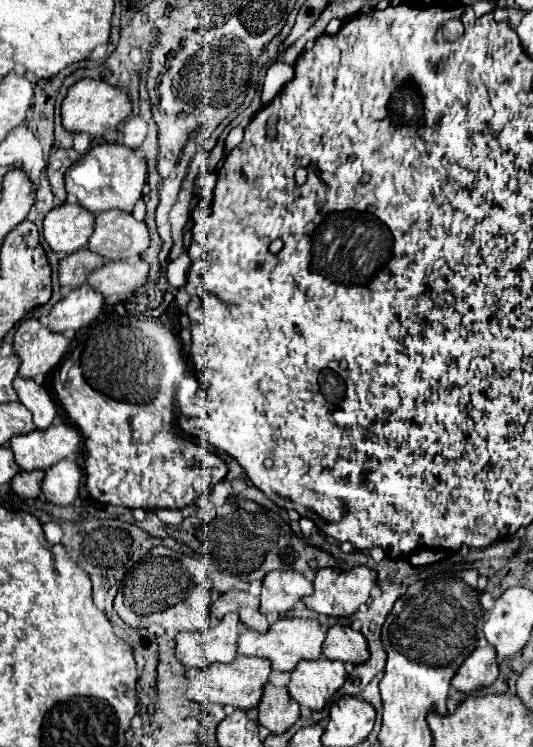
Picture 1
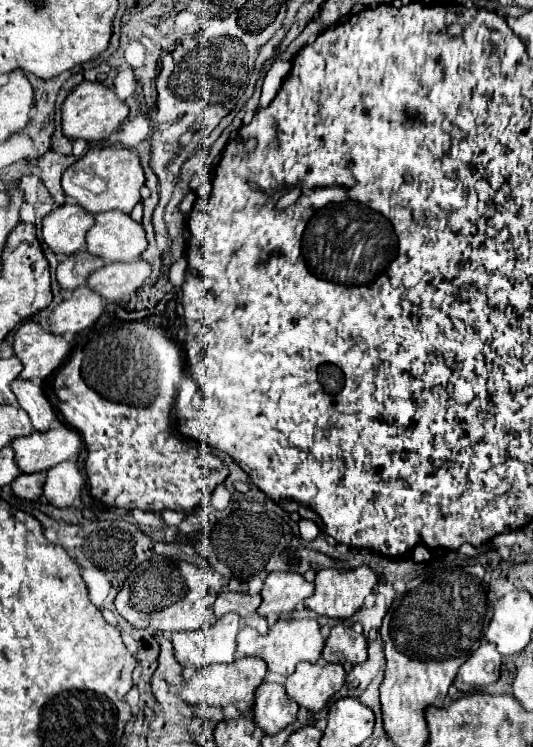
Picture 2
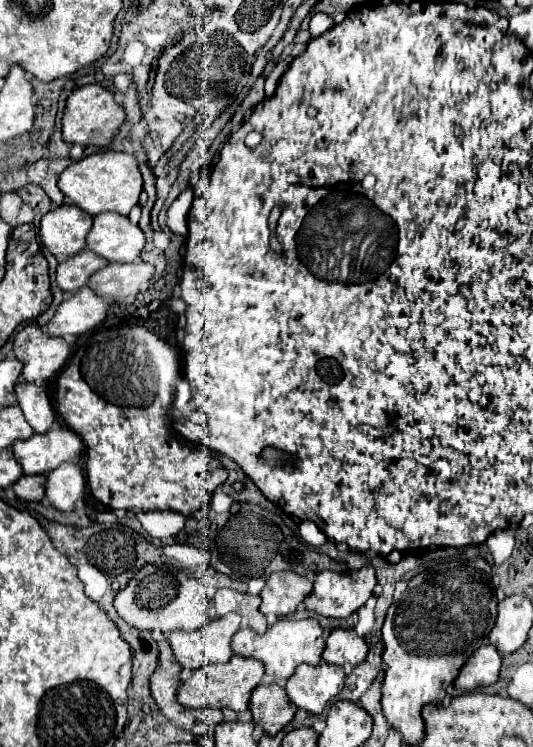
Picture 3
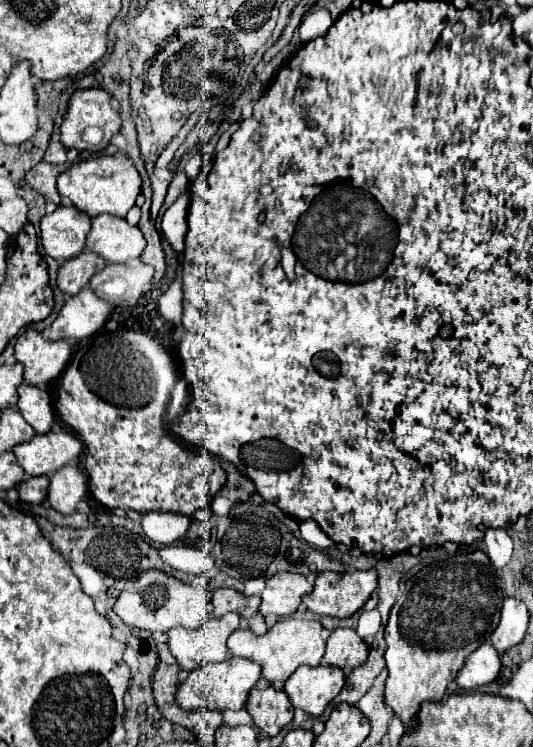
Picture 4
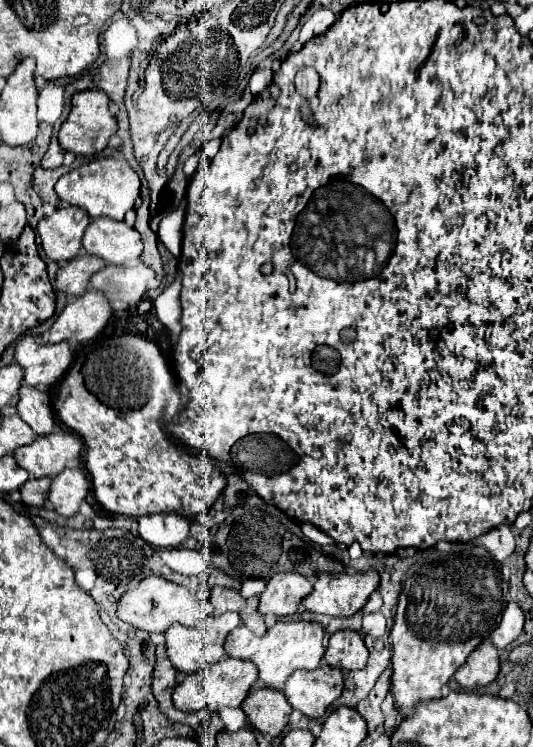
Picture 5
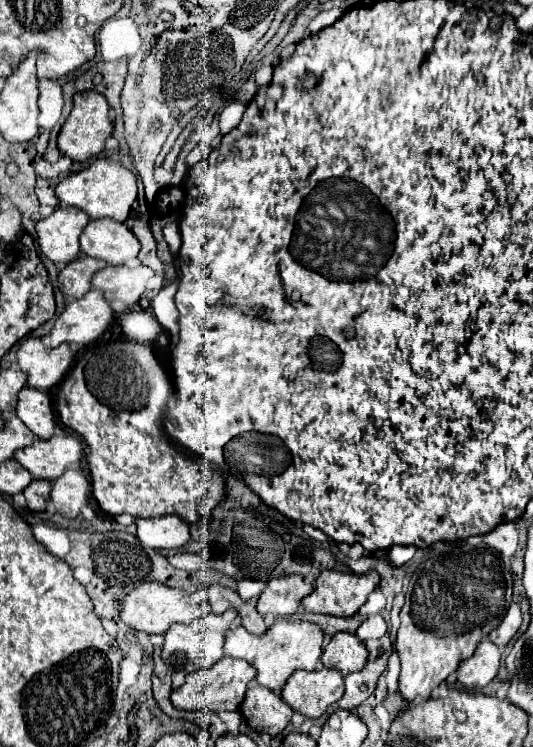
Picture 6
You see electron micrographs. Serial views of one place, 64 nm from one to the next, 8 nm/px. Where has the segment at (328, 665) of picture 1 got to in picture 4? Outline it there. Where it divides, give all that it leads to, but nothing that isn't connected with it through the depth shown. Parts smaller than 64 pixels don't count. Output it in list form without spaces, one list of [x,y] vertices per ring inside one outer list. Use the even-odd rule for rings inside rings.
[[[328,664],[310,668],[300,666],[284,686],[294,708],[302,708],[306,714],[318,718],[324,708],[340,694],[344,686],[344,672]]]

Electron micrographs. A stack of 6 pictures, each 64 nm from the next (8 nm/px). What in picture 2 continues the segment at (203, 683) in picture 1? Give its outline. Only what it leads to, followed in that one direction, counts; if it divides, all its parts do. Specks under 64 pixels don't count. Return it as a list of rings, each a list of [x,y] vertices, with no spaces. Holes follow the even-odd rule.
[[[238,658],[230,664],[210,664],[206,668],[200,668],[182,688],[180,698],[186,704],[210,704],[210,706],[228,706],[234,704],[240,712],[252,710],[254,702],[254,690],[264,682],[266,676],[266,664],[260,658]]]

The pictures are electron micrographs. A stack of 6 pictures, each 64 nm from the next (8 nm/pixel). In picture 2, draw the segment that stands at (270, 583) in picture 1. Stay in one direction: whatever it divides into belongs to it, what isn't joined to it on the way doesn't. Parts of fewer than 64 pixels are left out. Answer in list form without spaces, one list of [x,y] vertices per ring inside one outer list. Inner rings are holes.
[[[272,572],[262,586],[262,604],[258,612],[262,616],[274,614],[288,614],[294,606],[308,596],[312,596],[314,584],[308,582],[302,574],[294,572]]]

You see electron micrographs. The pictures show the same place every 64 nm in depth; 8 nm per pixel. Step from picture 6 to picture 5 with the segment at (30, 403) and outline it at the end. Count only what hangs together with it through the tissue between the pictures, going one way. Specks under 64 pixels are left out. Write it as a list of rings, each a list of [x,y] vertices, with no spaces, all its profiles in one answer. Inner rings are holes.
[[[22,386],[20,388],[20,402],[16,406],[20,418],[30,424],[34,434],[46,436],[54,428],[54,414],[50,406],[48,394],[40,392],[34,386]]]

